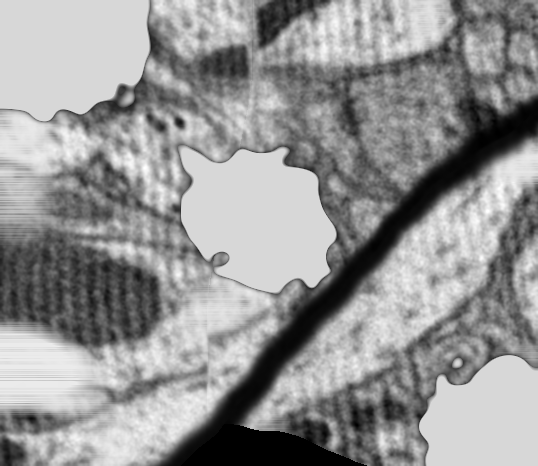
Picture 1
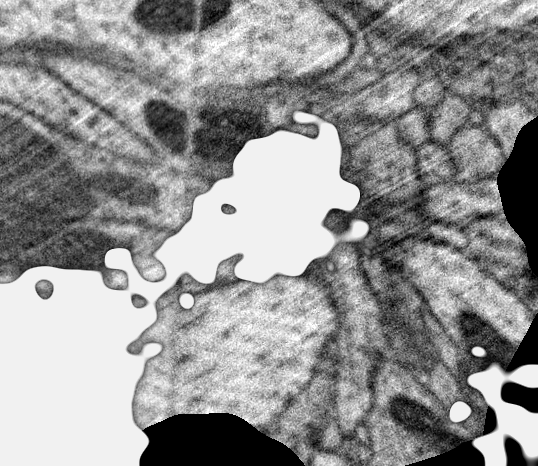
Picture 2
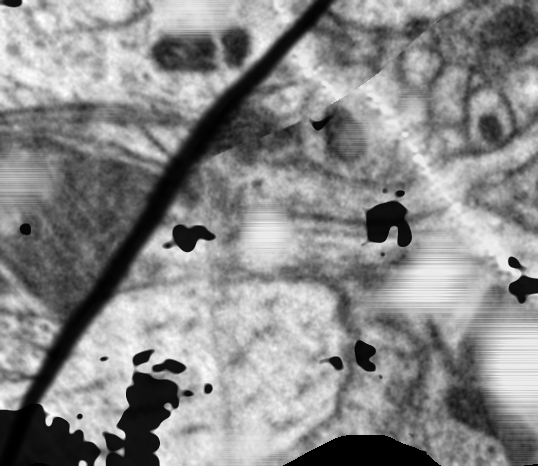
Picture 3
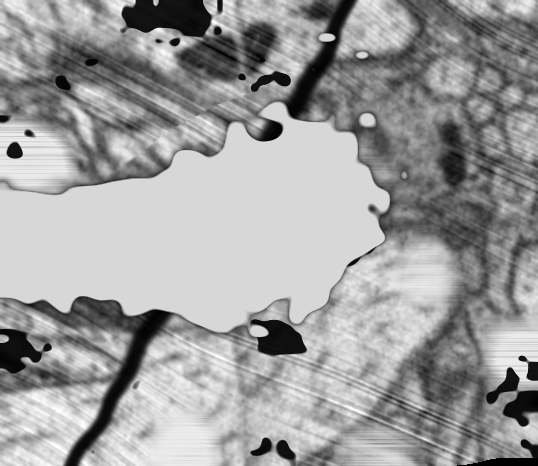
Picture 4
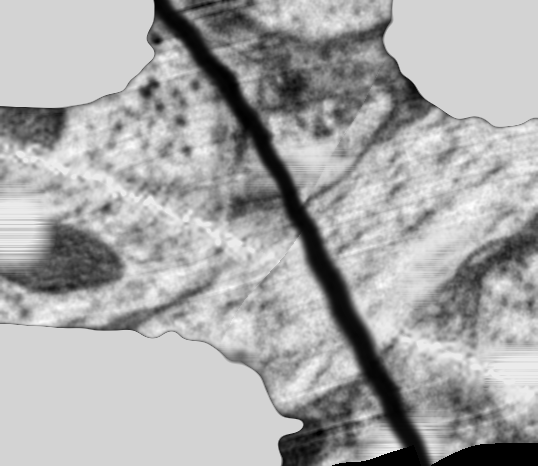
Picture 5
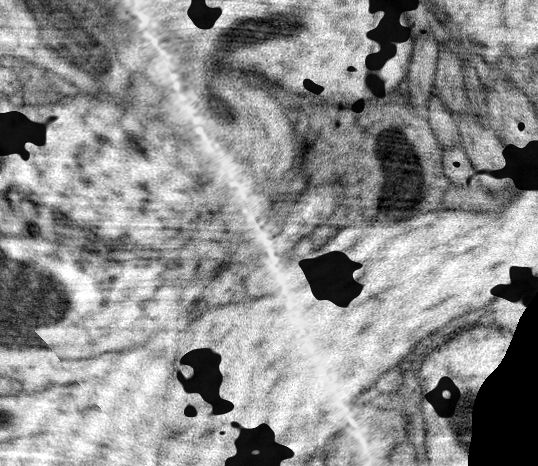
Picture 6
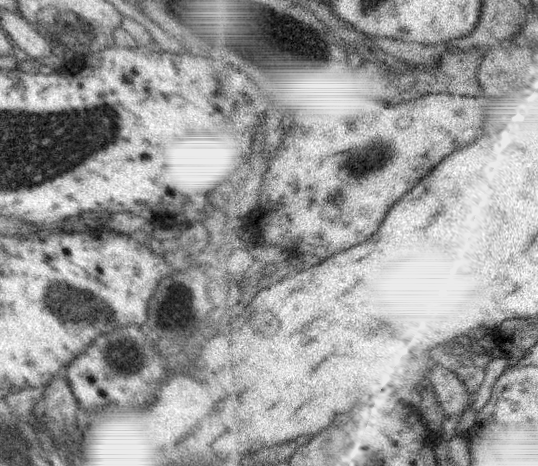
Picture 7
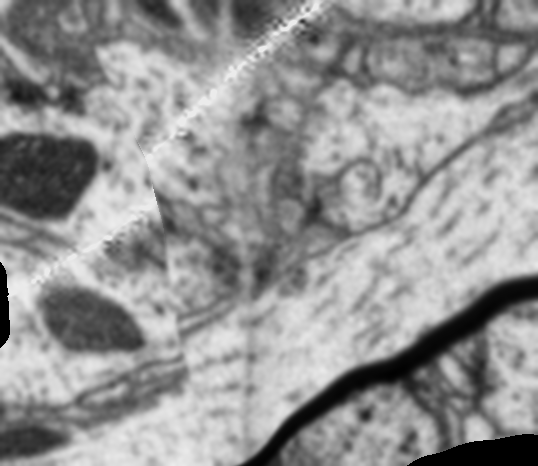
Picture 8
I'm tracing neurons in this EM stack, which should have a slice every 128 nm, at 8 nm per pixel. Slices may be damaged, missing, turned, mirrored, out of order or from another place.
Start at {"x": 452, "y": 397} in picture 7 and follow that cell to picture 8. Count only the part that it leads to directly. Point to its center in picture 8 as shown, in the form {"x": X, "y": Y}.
{"x": 453, "y": 369}

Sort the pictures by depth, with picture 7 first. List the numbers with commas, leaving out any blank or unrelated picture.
7, 8, 5, 6, 1, 4, 2, 3

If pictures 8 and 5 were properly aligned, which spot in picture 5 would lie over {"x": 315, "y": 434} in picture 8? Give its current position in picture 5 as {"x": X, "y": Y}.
{"x": 354, "y": 409}

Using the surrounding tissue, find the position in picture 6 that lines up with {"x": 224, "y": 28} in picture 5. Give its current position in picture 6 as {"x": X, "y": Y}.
{"x": 256, "y": 56}

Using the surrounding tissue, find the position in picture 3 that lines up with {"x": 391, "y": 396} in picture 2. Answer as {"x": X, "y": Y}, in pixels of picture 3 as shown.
{"x": 448, "y": 382}

